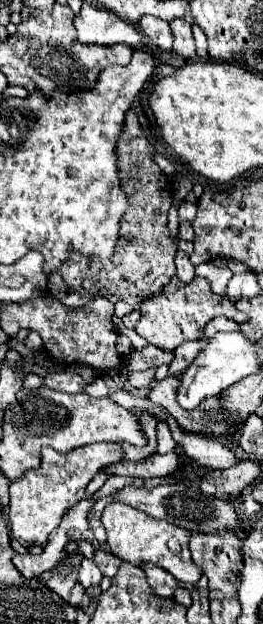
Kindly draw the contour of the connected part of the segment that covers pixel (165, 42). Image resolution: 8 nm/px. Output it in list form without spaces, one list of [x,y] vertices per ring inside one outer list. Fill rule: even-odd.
[[[143,17],[139,21],[139,29],[153,41],[153,45],[157,45],[163,51],[169,51],[173,45],[173,37],[171,37],[171,29],[167,21],[161,21],[157,17]]]

